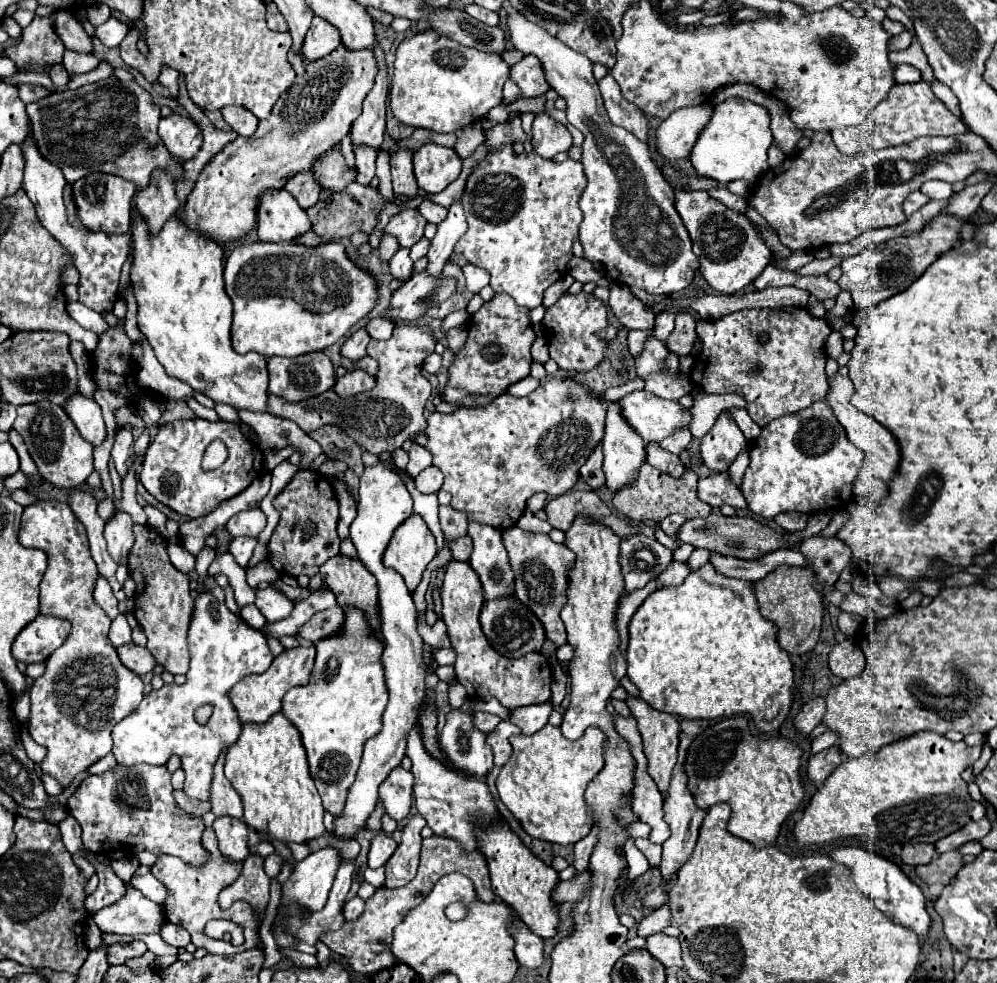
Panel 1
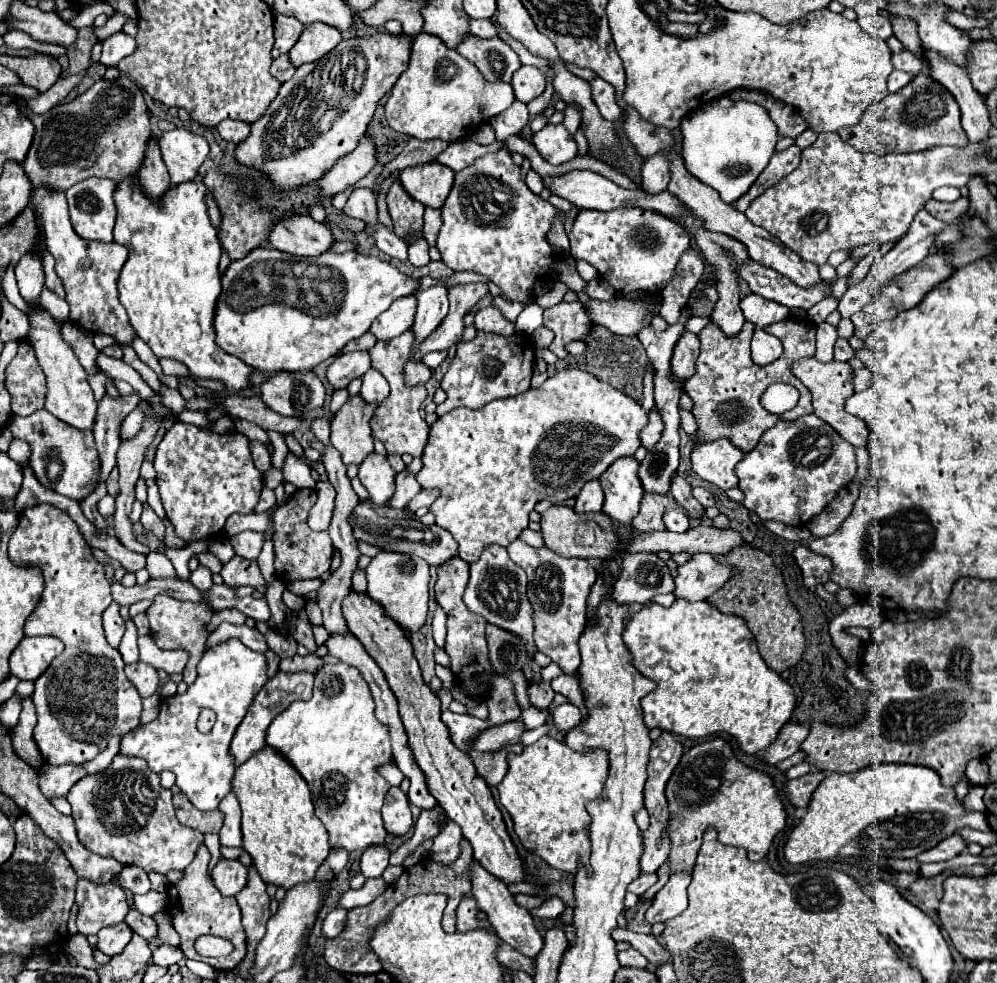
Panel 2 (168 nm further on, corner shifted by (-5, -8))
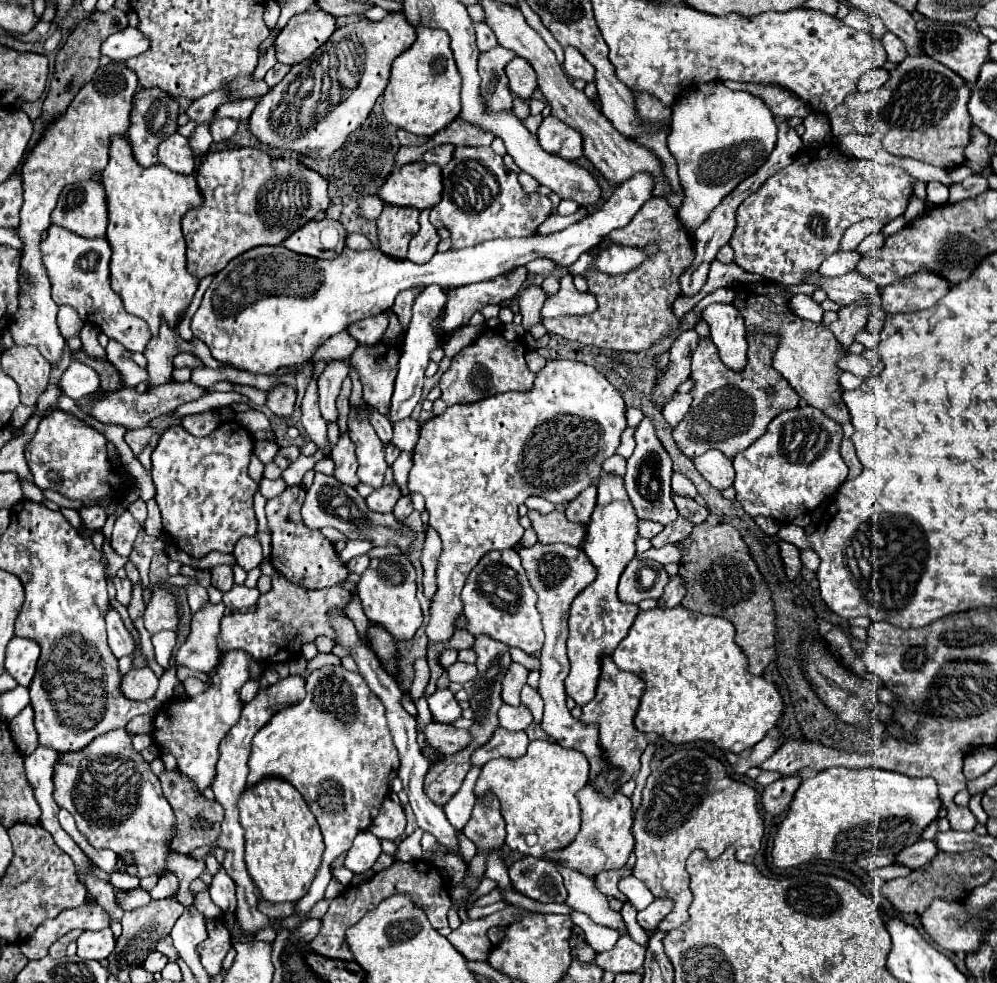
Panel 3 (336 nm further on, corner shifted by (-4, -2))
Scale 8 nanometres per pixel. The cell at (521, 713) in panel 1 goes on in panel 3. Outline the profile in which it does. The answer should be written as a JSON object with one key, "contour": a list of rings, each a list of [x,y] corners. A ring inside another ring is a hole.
{"contour":[[[437,721],[431,723],[429,727],[425,727],[425,737],[431,747],[435,747],[435,749],[439,749],[439,753],[447,753],[447,755],[463,751],[473,741],[473,735],[467,729],[457,729],[453,725],[437,723]]]}

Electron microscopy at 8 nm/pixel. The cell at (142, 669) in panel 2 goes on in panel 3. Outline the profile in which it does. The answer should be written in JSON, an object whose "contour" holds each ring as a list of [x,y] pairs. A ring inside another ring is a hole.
{"contour":[[[131,669],[125,677],[123,677],[123,693],[125,697],[131,697],[135,701],[147,701],[155,695],[157,691],[157,675],[149,669]]]}

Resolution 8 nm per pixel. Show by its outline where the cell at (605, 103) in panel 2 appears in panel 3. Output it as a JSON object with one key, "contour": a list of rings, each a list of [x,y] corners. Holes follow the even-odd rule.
{"contour":[[[565,49],[565,73],[571,79],[581,79],[585,83],[593,83],[595,81],[595,69],[591,67],[589,61],[585,61],[585,57],[577,51],[577,49]]]}

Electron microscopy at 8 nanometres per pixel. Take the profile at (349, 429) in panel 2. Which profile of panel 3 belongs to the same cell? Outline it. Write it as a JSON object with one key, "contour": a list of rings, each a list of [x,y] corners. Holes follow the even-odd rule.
{"contour":[[[341,433],[337,445],[331,451],[331,459],[335,461],[335,477],[351,487],[359,483],[357,479],[357,461],[355,461],[355,443],[351,441],[349,433]]]}

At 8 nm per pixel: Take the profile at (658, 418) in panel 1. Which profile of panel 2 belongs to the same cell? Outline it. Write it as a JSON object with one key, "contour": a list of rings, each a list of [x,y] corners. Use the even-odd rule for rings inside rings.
{"contour":[[[562,369],[556,375],[548,377],[540,387],[530,389],[526,393],[520,393],[516,397],[508,397],[508,399],[500,399],[500,401],[496,399],[492,403],[486,403],[480,409],[452,409],[450,413],[438,417],[436,423],[430,427],[428,445],[426,445],[424,453],[422,453],[422,465],[424,467],[416,473],[416,479],[418,479],[418,483],[420,483],[422,489],[438,489],[440,491],[440,495],[436,497],[436,501],[430,505],[430,513],[436,517],[436,525],[444,527],[454,537],[454,541],[458,543],[458,557],[464,559],[470,565],[470,563],[476,563],[476,559],[480,557],[480,553],[484,551],[484,547],[488,547],[492,543],[508,547],[514,539],[518,539],[520,533],[528,527],[528,513],[534,509],[534,505],[540,499],[550,499],[552,503],[562,503],[566,499],[574,499],[580,493],[580,489],[582,489],[582,485],[586,481],[598,479],[616,459],[634,455],[634,451],[640,447],[638,433],[640,433],[640,429],[646,423],[648,423],[648,413],[640,407],[640,403],[636,403],[634,399],[630,399],[622,391],[618,391],[612,385],[600,381],[598,377],[594,377],[588,371],[582,371],[582,369]],[[546,473],[550,473],[552,477],[546,479],[546,483],[544,483],[544,475]],[[546,489],[552,495],[544,493]]]}

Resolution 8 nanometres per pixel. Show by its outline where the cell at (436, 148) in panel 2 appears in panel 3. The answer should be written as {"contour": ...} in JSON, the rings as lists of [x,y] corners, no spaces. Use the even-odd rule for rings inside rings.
{"contour":[[[397,129],[397,137],[399,137],[401,145],[423,145],[429,141],[429,137],[419,137],[419,135],[407,133],[405,129]]]}

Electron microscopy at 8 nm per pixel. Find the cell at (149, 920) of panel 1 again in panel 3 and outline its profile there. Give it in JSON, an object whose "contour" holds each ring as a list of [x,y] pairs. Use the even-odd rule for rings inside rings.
{"contour":[[[101,929],[101,931],[85,931],[79,939],[77,939],[77,955],[81,959],[105,959],[111,955],[111,951],[115,949],[115,935],[113,931]]]}

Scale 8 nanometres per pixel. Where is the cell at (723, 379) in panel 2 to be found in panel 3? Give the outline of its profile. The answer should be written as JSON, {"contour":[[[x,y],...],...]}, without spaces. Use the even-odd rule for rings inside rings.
{"contour":[[[747,333],[747,343],[747,365],[741,371],[733,371],[719,359],[711,337],[699,339],[691,365],[691,379],[695,381],[691,389],[693,403],[683,421],[673,429],[673,439],[687,457],[693,459],[709,449],[719,449],[733,459],[739,451],[747,449],[765,433],[773,417],[777,417],[781,411],[799,407],[801,397],[797,391],[787,383],[787,379],[781,377],[779,371],[771,367],[779,337],[771,337],[769,333]],[[769,387],[777,387],[777,393],[767,395]]]}

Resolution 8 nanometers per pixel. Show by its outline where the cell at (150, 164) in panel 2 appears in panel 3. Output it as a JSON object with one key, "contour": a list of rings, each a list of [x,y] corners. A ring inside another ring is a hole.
{"contour":[[[141,89],[135,95],[133,101],[133,111],[131,111],[131,127],[129,127],[129,143],[135,155],[135,161],[143,167],[153,167],[159,163],[157,157],[157,147],[163,139],[167,139],[171,133],[177,131],[177,115],[179,115],[179,105],[175,99],[171,99],[167,93],[161,89]]]}

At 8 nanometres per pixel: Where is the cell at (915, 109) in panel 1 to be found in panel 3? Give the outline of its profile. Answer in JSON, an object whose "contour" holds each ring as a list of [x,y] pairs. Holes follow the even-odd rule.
{"contour":[[[905,57],[903,63],[891,71],[887,85],[847,97],[839,109],[829,113],[829,123],[835,137],[849,133],[875,135],[891,155],[913,157],[941,169],[953,169],[963,163],[963,149],[969,141],[969,97],[971,91],[963,77],[939,65],[939,61],[931,57]]]}

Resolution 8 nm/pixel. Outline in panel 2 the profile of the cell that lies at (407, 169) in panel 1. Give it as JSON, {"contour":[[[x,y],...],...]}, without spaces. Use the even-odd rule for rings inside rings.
{"contour":[[[396,181],[386,197],[388,203],[388,213],[392,217],[394,233],[400,235],[412,235],[412,231],[422,231],[422,215],[424,215],[424,205],[414,201],[406,191],[402,189],[400,181]]]}

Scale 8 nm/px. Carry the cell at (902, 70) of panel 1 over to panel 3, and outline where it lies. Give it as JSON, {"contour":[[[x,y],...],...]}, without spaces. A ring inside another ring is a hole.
{"contour":[[[871,69],[871,73],[865,73],[863,79],[859,81],[859,91],[873,91],[883,87],[889,81],[889,71],[887,69]]]}

